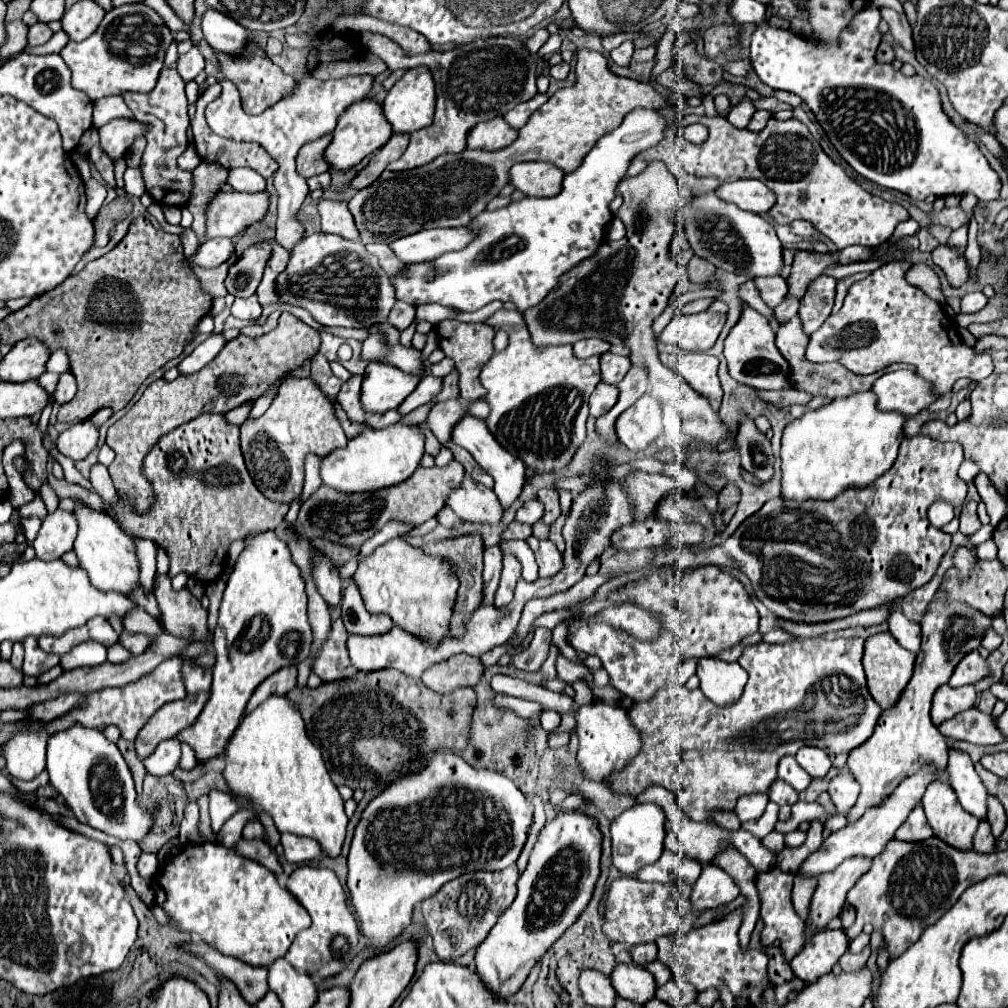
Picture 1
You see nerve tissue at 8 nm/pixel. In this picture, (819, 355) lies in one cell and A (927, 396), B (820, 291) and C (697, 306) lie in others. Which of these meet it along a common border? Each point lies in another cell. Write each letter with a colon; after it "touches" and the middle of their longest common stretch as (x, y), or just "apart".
A: touches (929, 381)
B: touches (821, 324)
C: apart

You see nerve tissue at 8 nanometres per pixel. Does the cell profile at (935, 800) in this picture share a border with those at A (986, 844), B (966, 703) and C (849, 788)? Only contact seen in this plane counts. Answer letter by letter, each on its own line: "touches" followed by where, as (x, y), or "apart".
A: touches (974, 834)
B: apart
C: apart

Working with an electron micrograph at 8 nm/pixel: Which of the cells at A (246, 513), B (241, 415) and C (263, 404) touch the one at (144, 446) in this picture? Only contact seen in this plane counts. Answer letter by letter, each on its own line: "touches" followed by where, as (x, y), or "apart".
A: touches (148, 453)
B: touches (239, 405)
C: touches (268, 390)

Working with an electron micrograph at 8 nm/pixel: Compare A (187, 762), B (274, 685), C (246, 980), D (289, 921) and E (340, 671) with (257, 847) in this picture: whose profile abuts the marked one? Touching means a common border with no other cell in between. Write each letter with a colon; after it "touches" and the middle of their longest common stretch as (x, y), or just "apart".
A: apart
B: apart
C: apart
D: touches (257, 862)
E: apart

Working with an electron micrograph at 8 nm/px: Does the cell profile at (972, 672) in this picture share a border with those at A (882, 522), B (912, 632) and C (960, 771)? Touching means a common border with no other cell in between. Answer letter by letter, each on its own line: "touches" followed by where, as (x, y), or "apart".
A: apart
B: apart
C: apart

